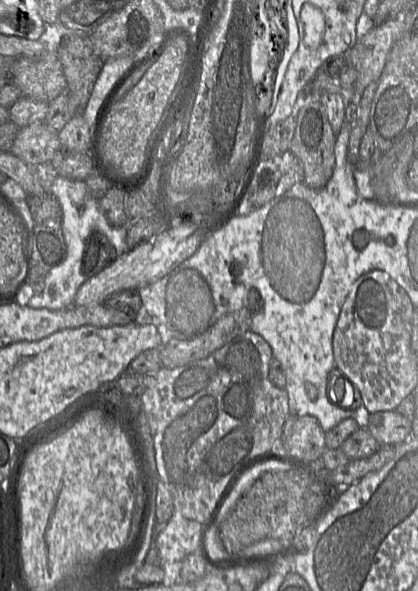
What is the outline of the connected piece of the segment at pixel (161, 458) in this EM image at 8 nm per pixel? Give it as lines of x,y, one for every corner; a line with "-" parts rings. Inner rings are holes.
247,331
235,337
206,358
176,368
162,367
158,372
152,375
144,375
141,406
145,412
153,438
158,477
172,494
174,511
179,511
184,518
199,523
204,522
212,511
217,499
225,489
231,476
239,467
257,456
278,451
279,439
281,438
283,426
289,416
289,405
285,388
281,389
276,387
269,379
269,365
271,359
272,349
265,339
257,333

